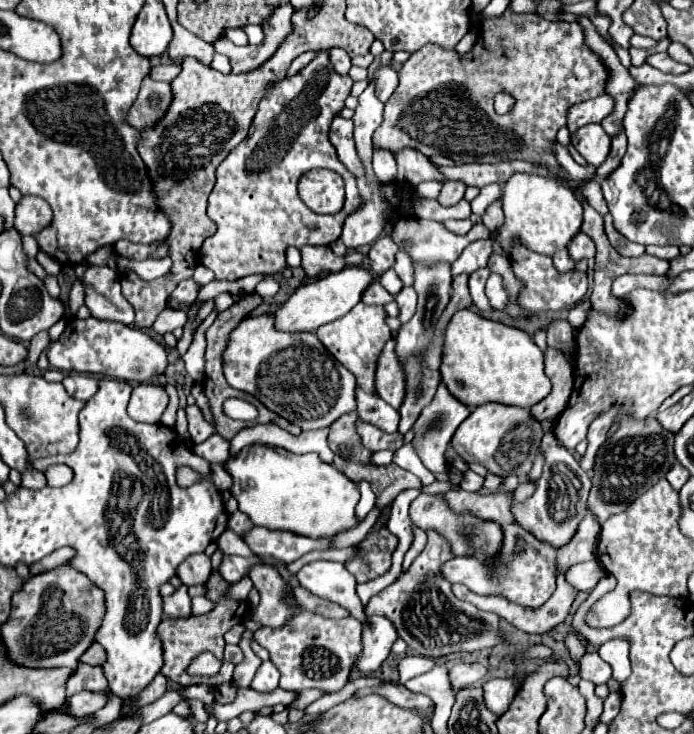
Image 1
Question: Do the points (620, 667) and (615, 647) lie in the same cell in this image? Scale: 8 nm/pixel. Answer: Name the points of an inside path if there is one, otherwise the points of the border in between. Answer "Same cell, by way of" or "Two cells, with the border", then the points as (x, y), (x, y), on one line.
Same cell, by way of (617, 657)

